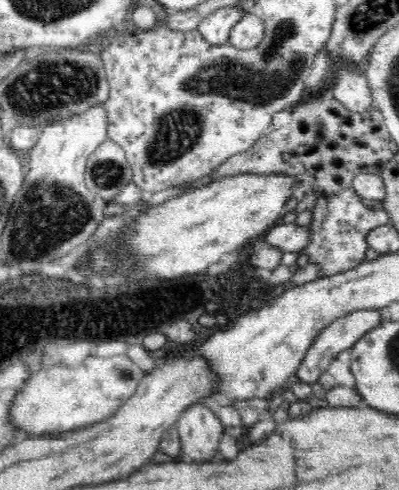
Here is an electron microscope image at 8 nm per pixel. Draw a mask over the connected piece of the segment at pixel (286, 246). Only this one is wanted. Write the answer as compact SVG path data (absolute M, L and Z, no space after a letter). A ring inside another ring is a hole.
M296 223L280 224L270 227L264 236L265 244L279 248L281 252L299 252L309 241L309 227L298 226Z

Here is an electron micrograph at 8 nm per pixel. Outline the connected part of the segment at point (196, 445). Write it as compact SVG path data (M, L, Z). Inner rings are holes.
M190 405L174 426L178 429L181 442L180 457L187 462L207 462L221 450L223 426L215 414L206 405Z

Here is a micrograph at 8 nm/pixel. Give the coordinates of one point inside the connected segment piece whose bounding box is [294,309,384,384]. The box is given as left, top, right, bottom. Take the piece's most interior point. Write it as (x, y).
(340, 335)

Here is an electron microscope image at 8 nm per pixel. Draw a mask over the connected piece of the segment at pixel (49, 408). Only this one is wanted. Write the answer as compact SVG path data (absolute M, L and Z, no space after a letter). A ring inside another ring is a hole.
M126 355L102 358L86 357L86 362L72 368L58 363L51 369L31 374L29 381L18 388L10 406L8 421L28 437L59 435L109 419L138 388L146 371L141 370Z

